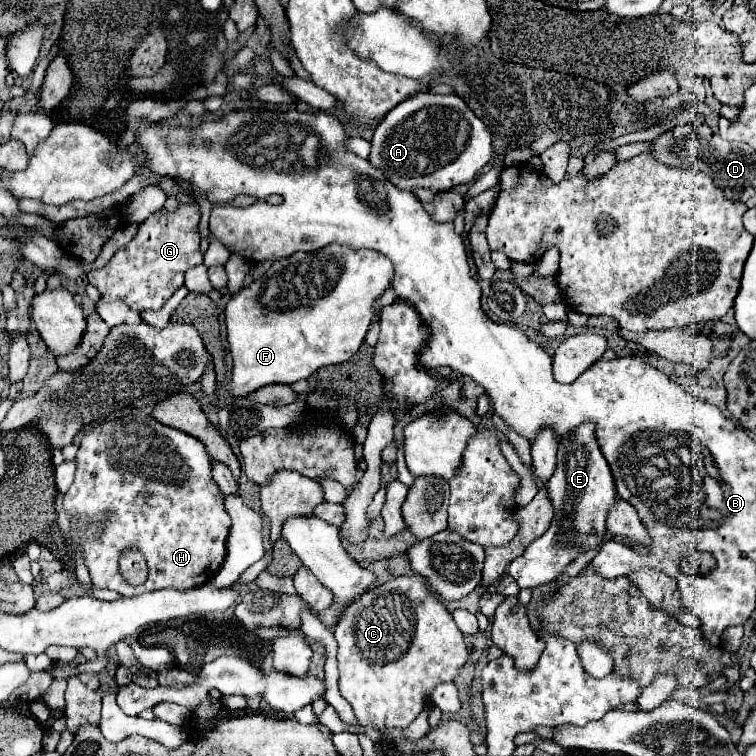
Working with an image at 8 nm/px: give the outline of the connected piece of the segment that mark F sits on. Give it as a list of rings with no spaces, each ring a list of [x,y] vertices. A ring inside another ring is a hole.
[[[325,246],[317,252],[295,252],[289,258],[281,258],[277,262],[273,262],[273,266],[265,272],[265,276],[261,280],[255,280],[251,286],[243,288],[239,294],[235,294],[227,308],[225,308],[225,324],[227,324],[227,342],[231,348],[231,358],[233,358],[233,374],[231,374],[231,382],[227,386],[227,396],[247,396],[267,384],[295,384],[299,380],[305,380],[309,376],[313,376],[321,366],[329,366],[329,364],[339,364],[349,360],[361,346],[369,324],[375,320],[373,314],[373,302],[375,298],[379,298],[391,282],[393,276],[393,264],[383,258],[383,254],[375,252],[375,250],[351,250],[347,246]]]

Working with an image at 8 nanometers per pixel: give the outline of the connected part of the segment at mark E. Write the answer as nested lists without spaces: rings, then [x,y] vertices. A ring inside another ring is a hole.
[[[583,422],[583,426],[577,426],[571,434],[565,434],[559,440],[557,466],[547,482],[547,492],[555,508],[549,530],[533,540],[527,550],[509,564],[509,574],[521,588],[535,588],[555,580],[569,562],[587,548],[595,548],[607,534],[605,516],[613,506],[617,492],[611,470],[595,442],[595,422]]]

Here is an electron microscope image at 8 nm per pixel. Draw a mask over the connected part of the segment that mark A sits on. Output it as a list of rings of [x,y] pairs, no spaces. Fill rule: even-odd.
[[[431,92],[415,94],[395,106],[391,114],[383,118],[383,122],[375,128],[373,140],[371,140],[371,156],[369,162],[383,170],[385,176],[389,176],[389,182],[395,184],[399,190],[431,190],[431,192],[447,192],[453,186],[471,182],[479,170],[491,160],[493,146],[491,146],[491,134],[487,126],[467,108],[467,104],[459,96],[439,96]]]

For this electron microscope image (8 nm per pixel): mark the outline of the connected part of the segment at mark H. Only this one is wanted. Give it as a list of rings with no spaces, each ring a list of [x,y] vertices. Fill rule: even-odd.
[[[137,414],[137,416],[125,416],[125,418],[115,418],[115,420],[107,420],[103,424],[99,424],[97,428],[93,428],[91,432],[87,432],[81,440],[81,446],[77,450],[77,470],[75,470],[75,480],[71,484],[71,488],[67,490],[67,494],[63,496],[63,508],[71,520],[71,532],[73,536],[79,538],[79,546],[81,546],[81,554],[83,554],[83,562],[91,574],[91,580],[95,584],[95,588],[107,588],[107,590],[115,590],[121,596],[139,596],[143,592],[155,592],[155,590],[189,590],[193,586],[203,586],[205,582],[209,582],[219,566],[225,560],[225,540],[231,528],[231,516],[225,510],[225,494],[219,490],[219,486],[215,484],[213,476],[211,476],[211,458],[205,450],[205,446],[195,440],[193,436],[169,428],[165,424],[159,424],[157,420],[153,420],[147,414]],[[135,548],[139,550],[149,566],[149,578],[141,584],[141,586],[131,586],[125,582],[125,578],[119,572],[119,556],[129,550]]]

